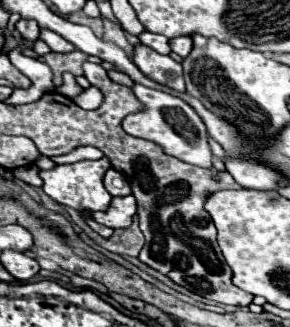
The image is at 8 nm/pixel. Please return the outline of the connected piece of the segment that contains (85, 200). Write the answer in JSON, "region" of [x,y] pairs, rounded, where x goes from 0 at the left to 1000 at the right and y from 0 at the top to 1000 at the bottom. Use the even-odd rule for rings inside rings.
{"region":[[[359,477],[331,495],[269,495],[269,502],[228,502],[228,508],[193,508],[186,520],[145,520],[138,538],[152,550],[145,581],[193,612],[200,624],[221,624],[255,642],[366,642],[386,599],[359,575],[359,532],[379,514],[379,489]]]}

